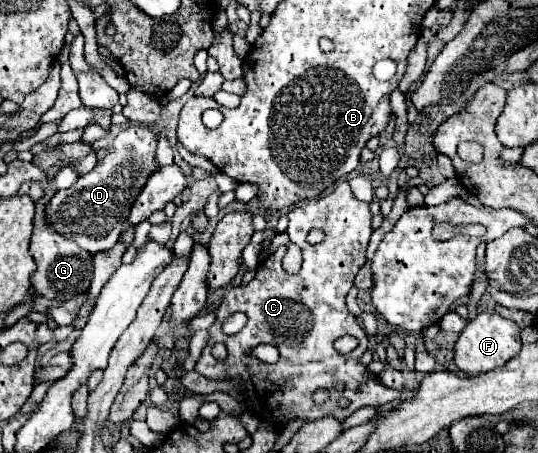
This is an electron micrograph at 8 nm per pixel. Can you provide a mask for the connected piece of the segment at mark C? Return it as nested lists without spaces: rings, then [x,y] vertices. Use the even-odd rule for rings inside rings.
[[[341,181],[333,193],[291,209],[287,217],[289,241],[295,243],[303,253],[301,271],[297,275],[289,275],[281,267],[281,259],[287,251],[287,245],[281,245],[275,253],[267,255],[259,263],[253,281],[249,281],[245,287],[229,289],[223,295],[219,309],[215,311],[217,321],[209,327],[209,341],[195,365],[195,371],[209,379],[231,377],[243,381],[249,399],[247,403],[251,405],[253,413],[261,421],[267,421],[275,427],[285,427],[287,421],[295,417],[313,421],[327,413],[343,421],[363,405],[383,407],[389,401],[399,399],[399,391],[383,387],[379,379],[373,383],[369,371],[359,365],[359,357],[367,349],[367,333],[359,327],[357,319],[347,311],[345,305],[345,297],[353,287],[353,279],[367,261],[365,251],[373,233],[369,203],[359,201],[353,195],[349,183]],[[311,229],[323,229],[325,241],[311,245],[307,241]],[[235,311],[243,311],[249,321],[239,333],[223,335],[221,325]],[[343,335],[353,335],[359,341],[357,349],[349,355],[339,355],[333,349],[333,341]],[[215,343],[223,343],[227,347],[225,361],[219,361],[211,355]],[[261,343],[269,343],[279,349],[281,359],[275,365],[263,363],[251,355],[251,349]],[[335,381],[343,381],[345,389],[335,391]],[[317,389],[327,389],[331,393],[331,397],[321,405],[313,401],[313,393]],[[341,399],[349,399],[349,407],[341,407]]]

